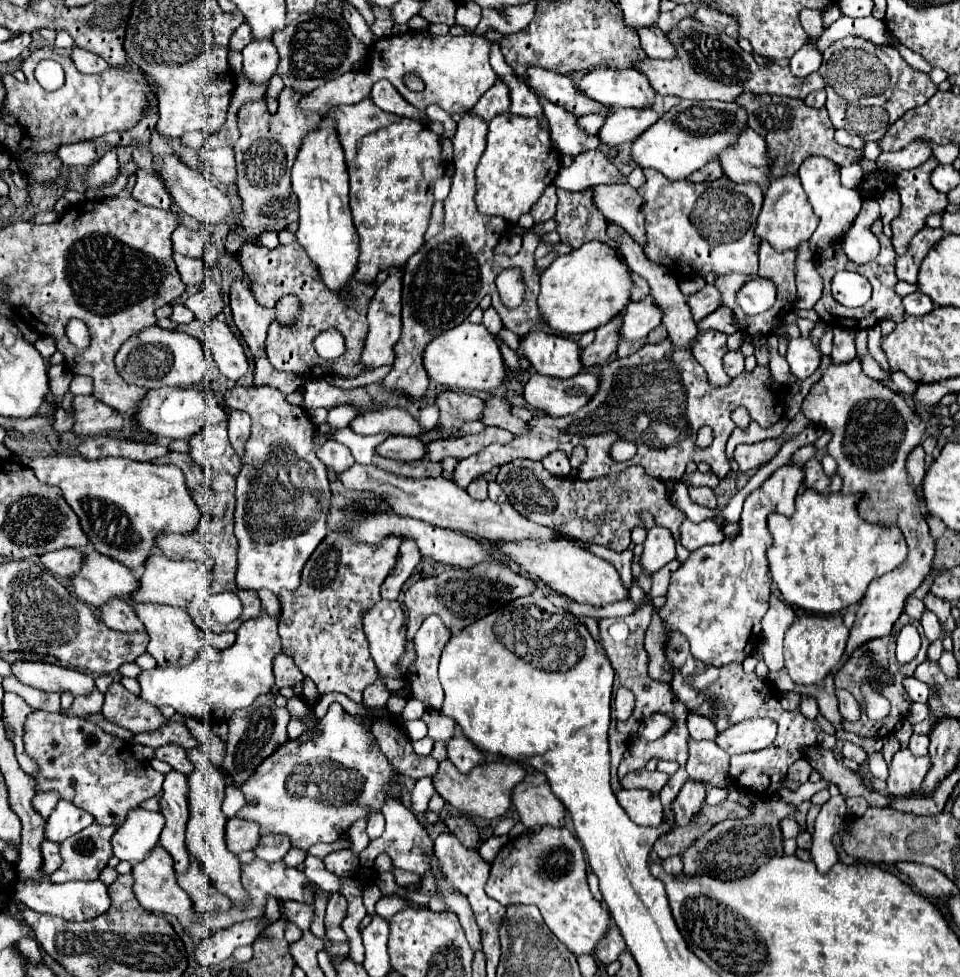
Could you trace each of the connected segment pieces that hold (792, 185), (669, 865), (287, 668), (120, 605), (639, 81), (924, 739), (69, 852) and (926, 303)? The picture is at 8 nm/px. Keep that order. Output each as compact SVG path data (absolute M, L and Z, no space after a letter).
M782 176L772 180L768 190L764 192L764 204L754 232L758 238L770 242L770 246L776 252L786 252L786 250L798 250L798 246L812 236L816 224L818 216L812 212L808 196L804 196L804 188L800 188L798 176Z
M672 856L672 860L664 860L662 862L662 868L668 874L676 874L676 876L682 876L684 874L684 866L682 866L682 858L680 856Z
M280 654L276 658L276 664L274 664L274 676L276 676L276 686L282 688L282 686L294 686L296 682L302 682L304 676L298 674L298 668L296 664L292 664L292 660L284 654Z
M112 600L108 608L102 608L102 620L108 628L118 630L118 632L146 632L132 604L124 600Z
M596 68L576 84L586 96L616 108L652 108L656 90L638 70Z
M912 734L908 748L910 748L910 752L912 752L912 754L916 754L916 756L926 756L926 754L928 754L928 744L930 744L928 736Z
M92 824L64 840L60 844L64 864L50 876L50 882L62 884L68 880L96 880L112 856L110 838L114 832L114 826Z
M912 292L912 294L904 296L902 302L904 302L904 308L906 308L906 314L920 316L920 314L928 314L928 312L934 310L934 302L922 292Z

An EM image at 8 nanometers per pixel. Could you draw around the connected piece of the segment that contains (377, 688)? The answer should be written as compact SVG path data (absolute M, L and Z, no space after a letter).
M376 680L372 686L368 686L364 690L364 704L366 706L384 706L382 700L388 700L388 698L390 698L390 692L382 680Z

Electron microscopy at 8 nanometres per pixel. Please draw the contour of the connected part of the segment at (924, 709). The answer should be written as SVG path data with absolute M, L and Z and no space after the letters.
M914 703L907 716L907 720L912 724L922 722L928 715L928 706L926 703Z

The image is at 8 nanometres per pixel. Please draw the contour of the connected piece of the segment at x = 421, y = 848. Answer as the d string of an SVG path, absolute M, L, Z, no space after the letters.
M390 800L388 804L384 804L382 814L386 818L386 830L380 838L370 841L367 848L360 853L360 865L372 867L377 855L386 852L392 858L394 868L402 868L402 870L422 876L430 868L432 856L434 856L434 842L432 842L428 830L424 828L422 822L418 822L418 818L404 804L400 804L396 800Z

